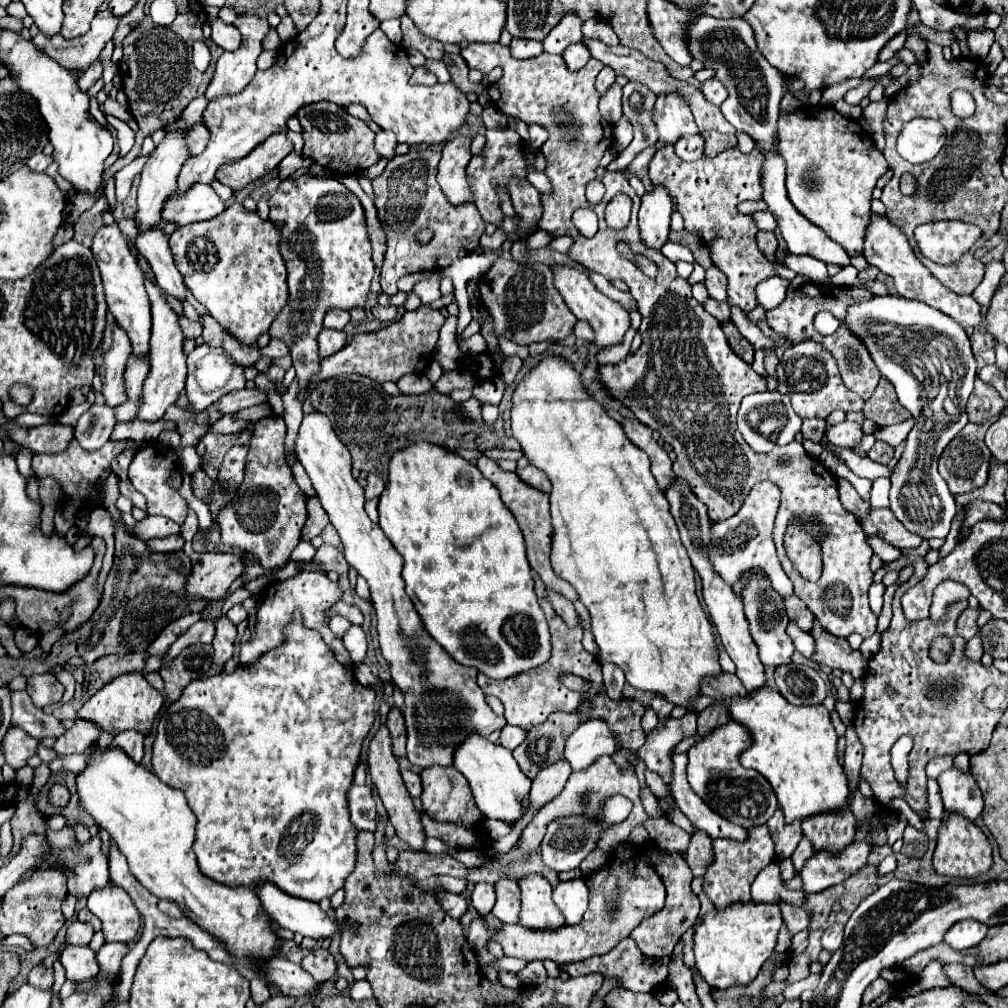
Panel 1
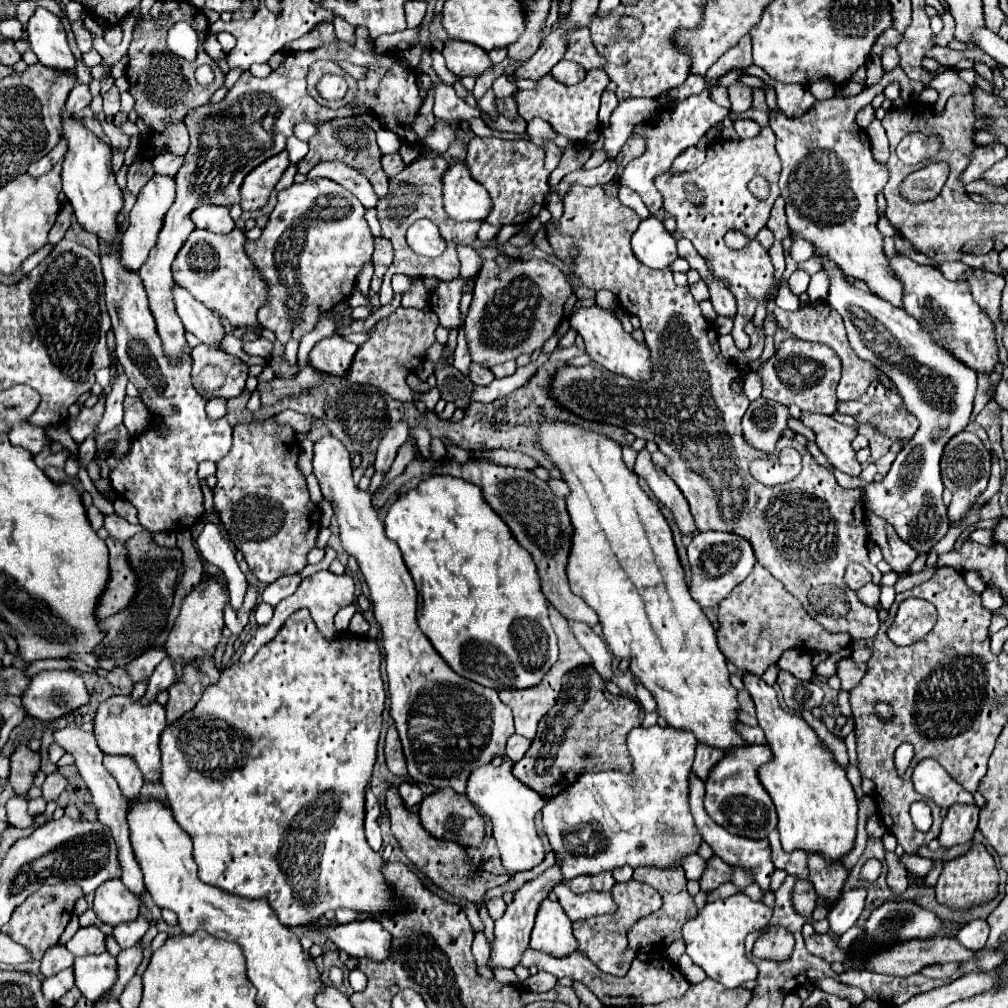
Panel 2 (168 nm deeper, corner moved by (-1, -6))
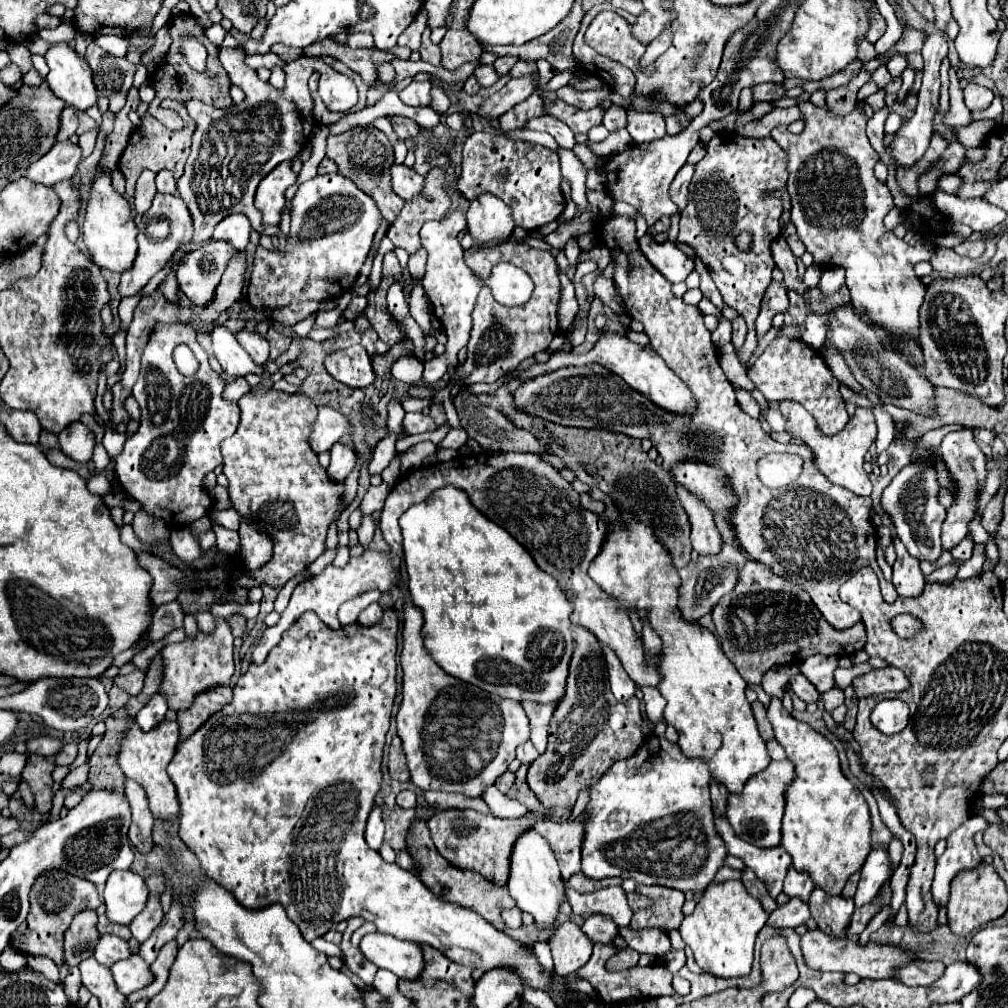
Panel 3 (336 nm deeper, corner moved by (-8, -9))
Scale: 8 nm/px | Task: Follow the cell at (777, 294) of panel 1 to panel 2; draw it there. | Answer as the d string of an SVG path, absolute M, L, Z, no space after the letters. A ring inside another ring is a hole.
M796 270L796 272L792 272L792 276L788 278L788 286L790 286L790 290L792 290L794 294L806 292L808 282L810 282L810 274L804 272L804 270Z

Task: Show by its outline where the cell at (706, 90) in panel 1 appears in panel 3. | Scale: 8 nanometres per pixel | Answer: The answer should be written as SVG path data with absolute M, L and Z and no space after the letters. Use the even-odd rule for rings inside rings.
M761 83L759 87L753 87L753 103L761 101L775 101L783 97L783 87L779 83Z

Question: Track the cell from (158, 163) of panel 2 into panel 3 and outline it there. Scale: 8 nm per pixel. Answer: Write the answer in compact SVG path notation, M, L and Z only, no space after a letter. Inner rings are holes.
M159 171L157 173L157 191L175 193L175 177L171 175L171 171Z

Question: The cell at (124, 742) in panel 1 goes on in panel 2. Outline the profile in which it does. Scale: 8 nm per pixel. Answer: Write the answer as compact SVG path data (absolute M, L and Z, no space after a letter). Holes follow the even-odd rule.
M104 756L104 768L116 778L124 798L134 802L144 784L140 770L136 770L136 762L124 756Z

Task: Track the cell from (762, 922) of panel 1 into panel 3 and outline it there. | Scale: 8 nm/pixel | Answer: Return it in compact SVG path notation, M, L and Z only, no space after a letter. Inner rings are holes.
M733 879L719 885L711 883L697 901L695 911L683 919L679 933L691 947L691 953L703 971L733 979L751 973L753 943L759 929L767 923L767 917L769 913L763 911L759 899L751 897L741 881Z

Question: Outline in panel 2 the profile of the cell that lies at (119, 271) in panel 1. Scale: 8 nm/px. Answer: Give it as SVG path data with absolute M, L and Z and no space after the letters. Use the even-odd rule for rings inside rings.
M120 254L102 256L102 272L106 278L106 306L116 334L116 356L128 380L140 392L142 404L152 416L162 418L164 430L150 426L132 438L130 452L110 470L112 488L120 498L132 502L138 510L138 522L150 532L192 528L204 514L204 496L196 476L202 460L218 462L228 454L232 444L232 426L226 416L212 420L206 416L206 398L192 386L190 346L184 348L180 360L170 360L156 332L156 322L148 306L148 296L136 272L124 272Z

